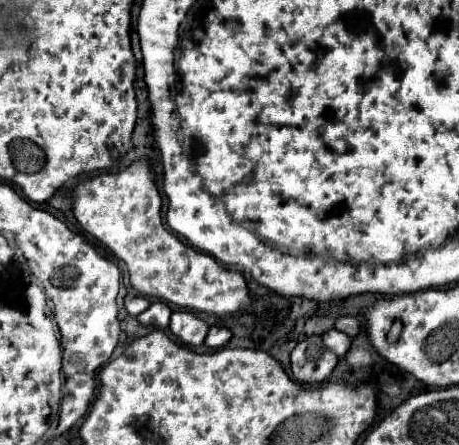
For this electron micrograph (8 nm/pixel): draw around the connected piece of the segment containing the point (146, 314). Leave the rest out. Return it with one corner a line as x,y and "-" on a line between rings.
154,302
148,310
144,310
140,316
138,316
138,320
142,322
142,324
152,324
152,326
156,326
156,328
166,328
168,326
168,320
170,320
170,314
172,314
172,310
168,308
168,304
164,304
164,302

